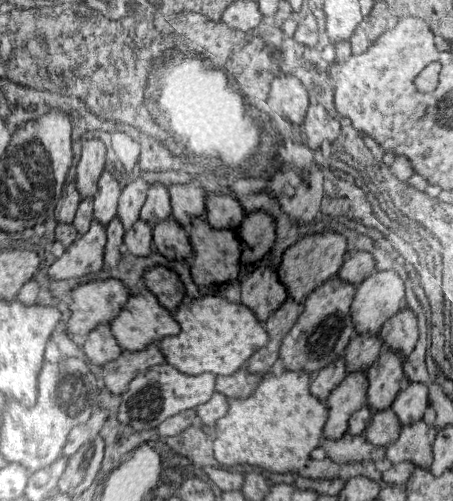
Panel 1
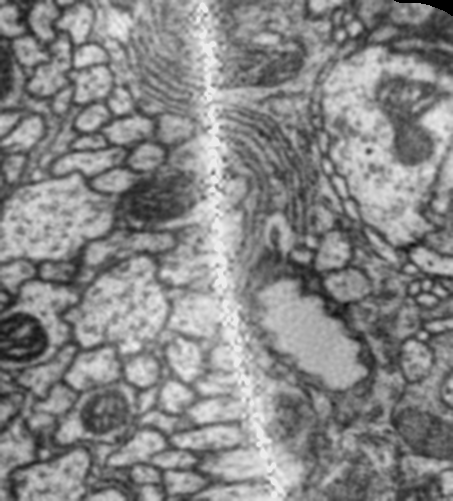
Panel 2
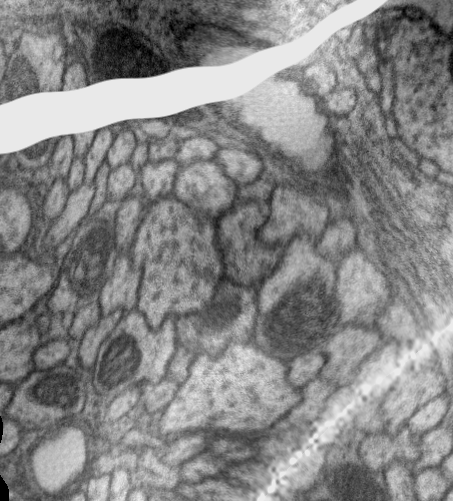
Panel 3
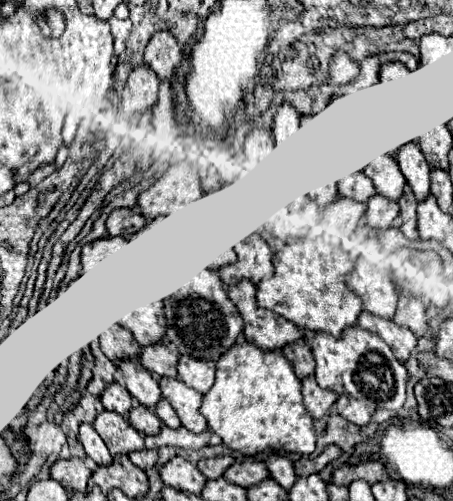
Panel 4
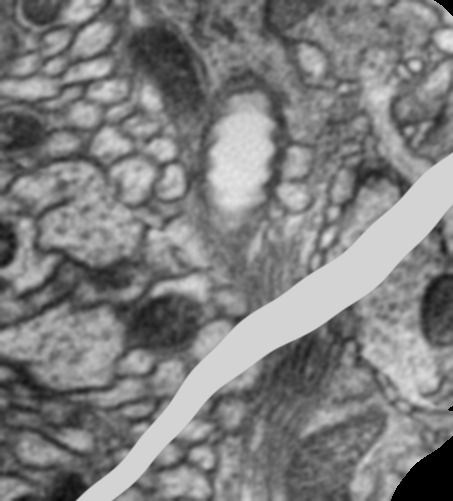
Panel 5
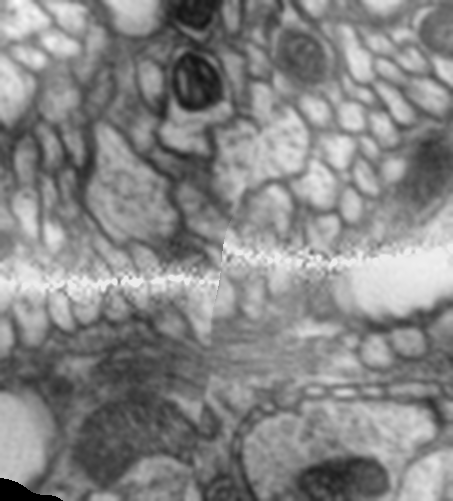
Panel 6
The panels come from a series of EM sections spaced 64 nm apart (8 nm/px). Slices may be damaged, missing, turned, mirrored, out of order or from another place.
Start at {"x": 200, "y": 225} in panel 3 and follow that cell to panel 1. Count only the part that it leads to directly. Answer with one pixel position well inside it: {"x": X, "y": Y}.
{"x": 218, "y": 336}

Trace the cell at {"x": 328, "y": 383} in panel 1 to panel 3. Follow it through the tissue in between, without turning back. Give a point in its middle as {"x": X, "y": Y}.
{"x": 306, "y": 367}

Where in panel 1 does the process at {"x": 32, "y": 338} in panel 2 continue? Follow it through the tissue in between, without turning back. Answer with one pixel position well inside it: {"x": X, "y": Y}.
{"x": 162, "y": 392}

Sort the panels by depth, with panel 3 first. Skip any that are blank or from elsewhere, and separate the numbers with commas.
3, 5, 6, 2, 4, 1

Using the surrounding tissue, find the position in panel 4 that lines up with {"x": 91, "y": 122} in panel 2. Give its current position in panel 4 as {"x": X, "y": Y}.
{"x": 151, "y": 426}

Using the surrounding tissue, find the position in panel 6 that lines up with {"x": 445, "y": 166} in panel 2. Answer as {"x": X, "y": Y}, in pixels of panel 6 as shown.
{"x": 410, "y": 491}

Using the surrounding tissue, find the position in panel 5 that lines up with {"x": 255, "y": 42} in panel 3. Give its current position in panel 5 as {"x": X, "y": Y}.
{"x": 276, "y": 116}

